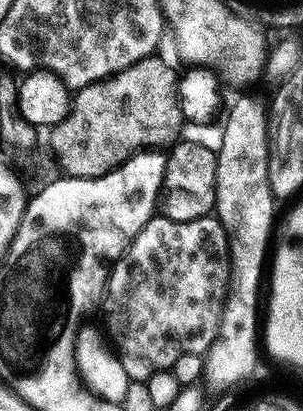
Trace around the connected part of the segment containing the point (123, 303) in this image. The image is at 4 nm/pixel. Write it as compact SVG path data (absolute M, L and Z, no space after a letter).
M153 217L132 239L124 254L111 264L102 311L108 314L108 331L112 334L120 367L132 381L147 381L154 373L172 368L182 353L204 355L216 339L220 308L224 302L230 260L228 234L215 217L170 219Z

